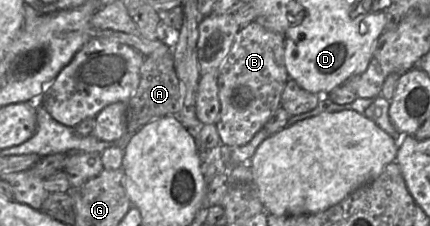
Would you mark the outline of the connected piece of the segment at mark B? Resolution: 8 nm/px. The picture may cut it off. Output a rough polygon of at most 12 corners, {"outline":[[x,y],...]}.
{"outline":[[253,21],[216,76],[224,145],[280,106],[283,35]]}

